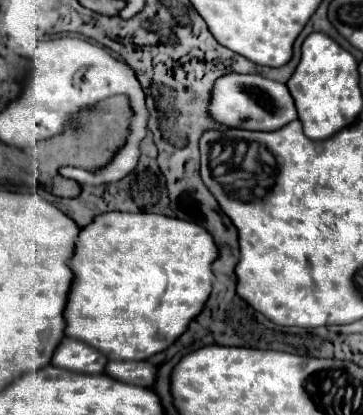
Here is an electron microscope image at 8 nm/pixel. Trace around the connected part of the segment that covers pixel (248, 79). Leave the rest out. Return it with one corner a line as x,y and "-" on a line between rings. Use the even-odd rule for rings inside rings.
227,73
215,79
213,83
213,91
209,99
209,117
215,123
221,123
233,129
275,131
275,129
281,129
285,123
291,123
293,119
297,119
297,111
287,85
265,79
261,75

